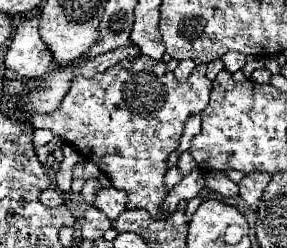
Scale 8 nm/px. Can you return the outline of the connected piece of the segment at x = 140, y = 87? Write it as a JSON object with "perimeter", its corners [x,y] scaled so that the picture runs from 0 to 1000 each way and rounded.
{"perimeter":[[[491,218],[470,242],[429,242],[387,266],[345,306],[324,306],[324,315],[268,306],[268,323],[247,339],[206,435],[178,460],[115,460],[108,508],[178,524],[192,548],[233,565],[289,637],[338,661],[338,677],[394,726],[401,758],[443,774],[449,847],[498,839],[519,855],[526,879],[589,879],[589,863],[568,855],[561,839],[589,782],[589,758],[575,750],[582,637],[624,589],[645,484],[666,460],[707,452],[707,435],[728,411],[742,331],[721,323],[714,282],[721,282],[714,258],[686,258],[645,331],[617,331],[610,306],[582,282],[575,250],[561,242],[540,250]]]}

